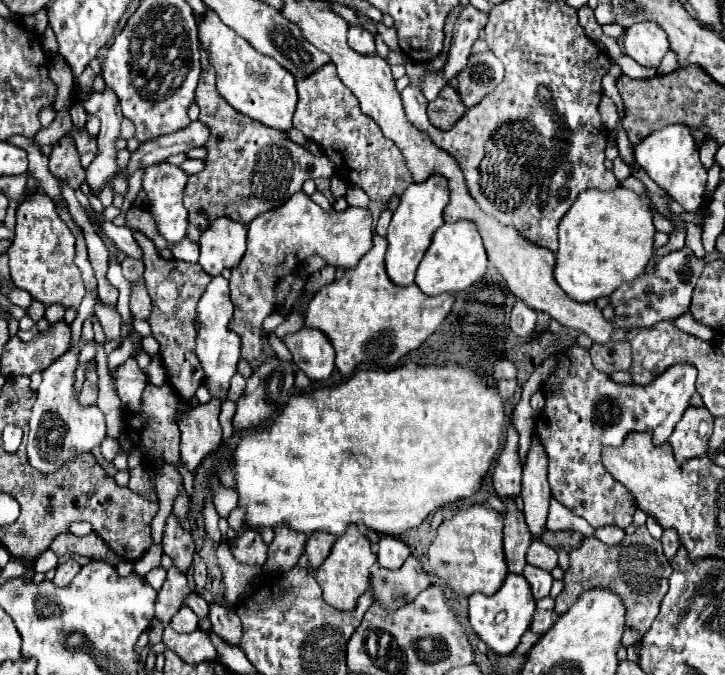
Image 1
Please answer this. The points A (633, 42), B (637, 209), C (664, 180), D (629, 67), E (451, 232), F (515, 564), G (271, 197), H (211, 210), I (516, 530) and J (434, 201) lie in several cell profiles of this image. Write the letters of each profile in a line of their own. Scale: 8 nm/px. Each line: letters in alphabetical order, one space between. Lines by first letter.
A
B
C
D
E
F I
G H
J

